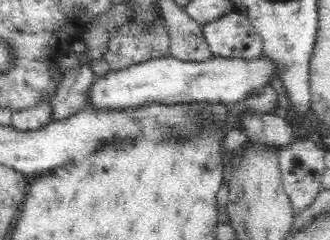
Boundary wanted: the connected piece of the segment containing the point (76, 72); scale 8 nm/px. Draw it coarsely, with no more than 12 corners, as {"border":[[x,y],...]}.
{"border":[[66,69],[51,97],[51,122],[87,106],[96,70]]}

